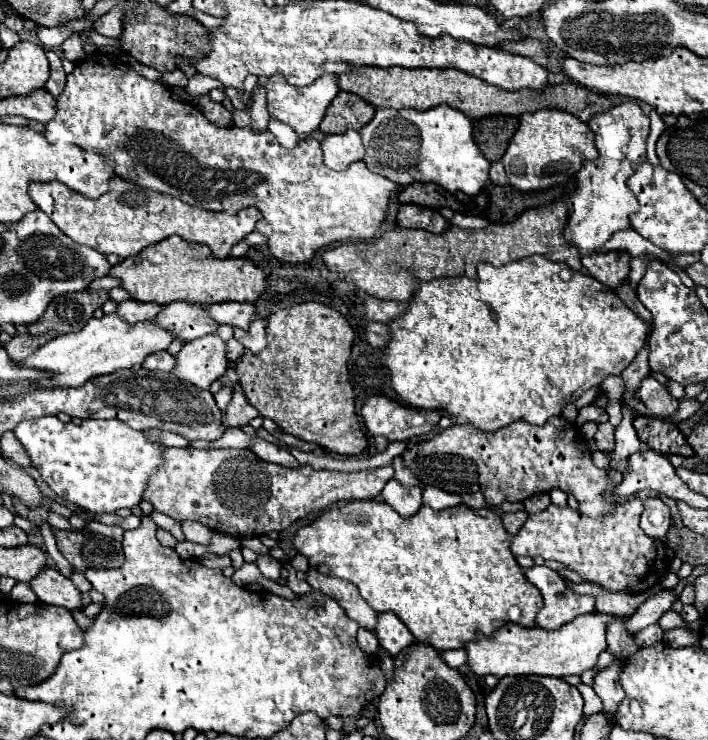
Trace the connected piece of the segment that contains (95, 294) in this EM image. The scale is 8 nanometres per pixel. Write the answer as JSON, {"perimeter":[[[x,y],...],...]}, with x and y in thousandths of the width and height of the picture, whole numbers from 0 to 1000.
{"perimeter":[[[119,391],[107,396],[90,396],[71,407],[68,418],[62,420],[62,428],[40,439],[40,447],[45,453],[56,453],[65,447],[82,447],[82,450],[113,447],[130,431],[130,423],[138,415],[144,415],[153,404],[155,396],[150,391],[144,393]]]}

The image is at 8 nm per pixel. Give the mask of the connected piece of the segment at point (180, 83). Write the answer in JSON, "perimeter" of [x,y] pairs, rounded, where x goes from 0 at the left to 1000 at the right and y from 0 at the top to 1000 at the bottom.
{"perimeter":[[[251,93],[251,96],[246,96],[246,99],[232,99],[226,112],[237,115],[237,118],[263,118],[263,115],[266,115],[266,104]]]}

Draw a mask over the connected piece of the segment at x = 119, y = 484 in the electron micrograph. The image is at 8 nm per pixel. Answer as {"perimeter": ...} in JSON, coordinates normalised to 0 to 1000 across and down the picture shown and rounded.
{"perimeter":[[[65,561],[28,572],[20,588],[71,661],[127,693],[161,693],[169,685],[192,685],[232,609],[229,601],[206,596],[201,582],[184,580],[167,566],[88,572],[76,561]]]}

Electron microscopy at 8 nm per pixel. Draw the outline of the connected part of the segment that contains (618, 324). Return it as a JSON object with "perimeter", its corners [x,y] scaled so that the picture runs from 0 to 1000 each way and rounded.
{"perimeter":[[[751,345],[746,350],[723,353],[709,361],[698,361],[692,355],[675,358],[675,380],[661,374],[630,374],[616,380],[593,380],[593,391],[588,393],[585,404],[579,407],[576,420],[554,434],[554,458],[545,466],[545,493],[554,501],[554,523],[562,531],[562,536],[588,550],[588,553],[607,553],[607,555],[630,555],[636,561],[653,561],[667,574],[672,574],[681,582],[701,582],[712,574],[720,574],[726,569],[746,569],[754,574],[768,574],[777,564],[785,564],[794,558],[794,553],[814,542],[825,528],[847,520],[859,507],[876,507],[893,485],[901,480],[901,474],[910,469],[918,439],[907,434],[893,418],[887,418],[870,396],[864,396],[862,388],[853,388],[847,380],[842,380],[833,372],[825,372],[819,366],[808,366],[797,355],[774,353],[766,345]]]}

